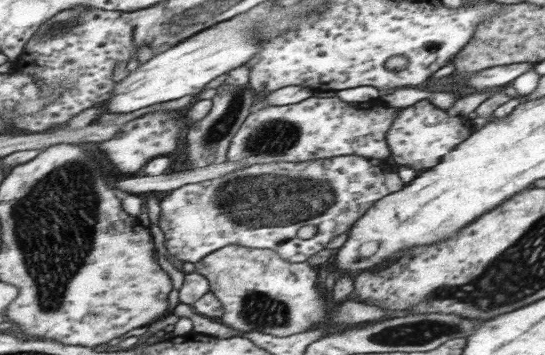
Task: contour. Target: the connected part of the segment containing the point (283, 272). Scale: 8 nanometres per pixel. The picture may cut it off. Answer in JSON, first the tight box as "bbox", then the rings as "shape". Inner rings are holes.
{"bbox":[192,245,327,338],"shape":[[[227,245],[193,263],[192,272],[207,280],[208,290],[223,306],[219,322],[227,328],[279,338],[319,327],[327,318],[326,295],[315,286],[315,272],[305,261],[289,264],[274,250]]]}

